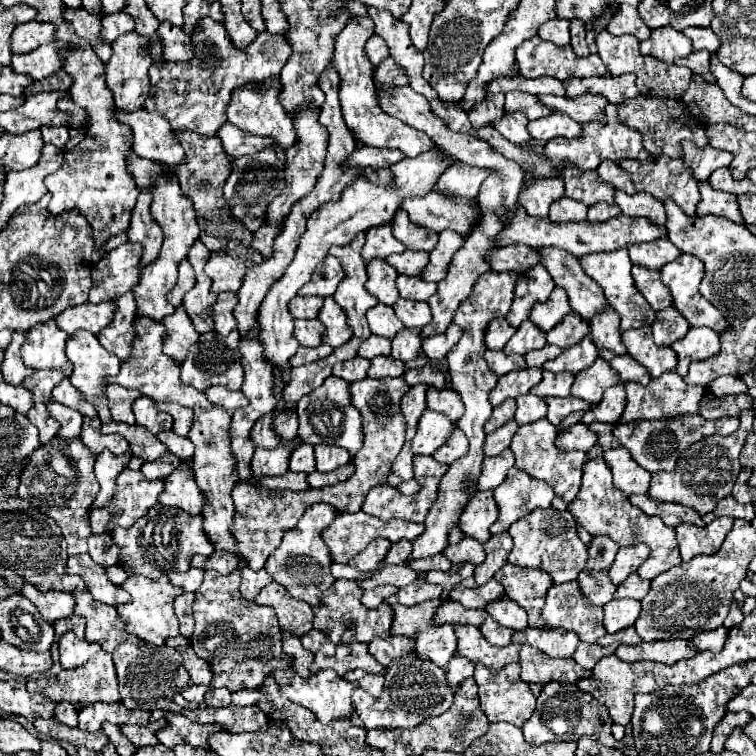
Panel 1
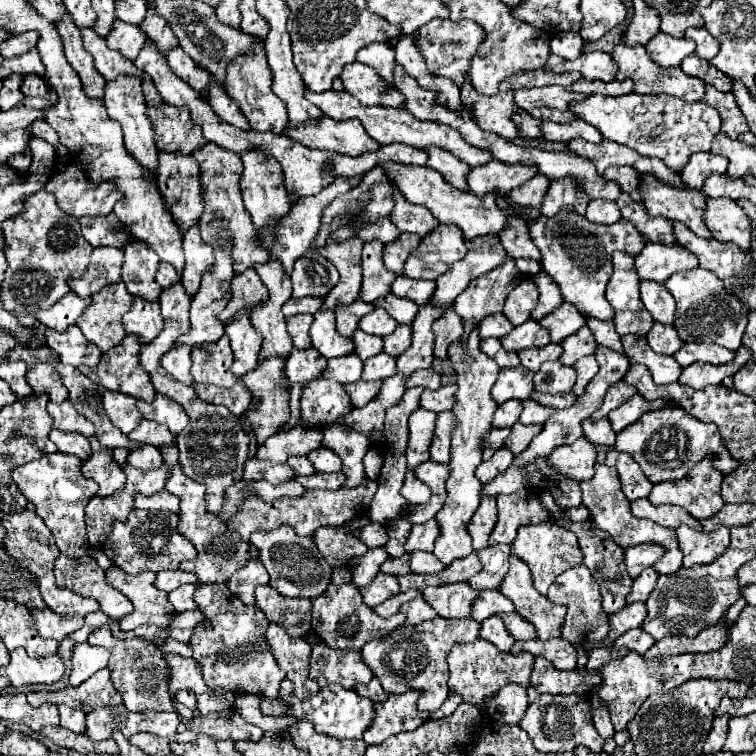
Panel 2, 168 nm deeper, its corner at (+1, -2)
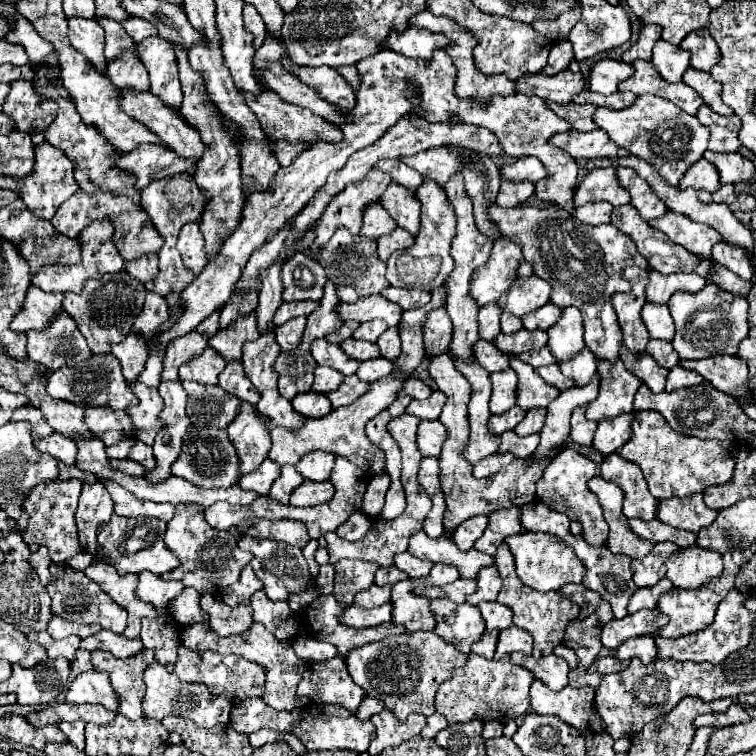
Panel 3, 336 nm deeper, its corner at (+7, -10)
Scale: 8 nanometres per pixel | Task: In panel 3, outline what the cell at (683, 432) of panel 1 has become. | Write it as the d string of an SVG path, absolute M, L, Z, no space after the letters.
M657 411L635 413L631 427L633 427L631 439L615 453L641 467L649 491L657 499L667 499L675 495L681 497L695 491L703 491L709 485L723 485L733 477L737 447L729 441L719 439L703 441L697 437L677 433L665 423L661 413Z

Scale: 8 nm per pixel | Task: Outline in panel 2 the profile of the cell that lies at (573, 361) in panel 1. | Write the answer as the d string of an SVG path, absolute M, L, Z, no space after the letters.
M583 325L575 335L569 335L567 339L563 339L561 347L563 347L561 363L573 365L573 363L579 361L581 357L593 355L597 343L595 343L595 337L591 335L591 329L589 329L587 325Z

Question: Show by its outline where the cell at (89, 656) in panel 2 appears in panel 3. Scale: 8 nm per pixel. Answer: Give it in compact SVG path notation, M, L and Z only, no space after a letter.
M85 671L71 681L67 691L69 703L101 703L109 711L117 711L117 695L113 695L113 687L109 683L109 675L105 671Z

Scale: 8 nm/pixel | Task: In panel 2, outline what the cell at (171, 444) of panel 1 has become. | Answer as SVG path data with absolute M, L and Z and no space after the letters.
M167 445L161 449L161 455L165 459L165 463L169 463L173 467L173 475L167 481L167 491L171 491L173 495L177 495L181 499L181 509L179 509L179 525L177 531L187 537L195 549L197 549L197 559L195 559L195 575L199 577L199 583L225 583L235 571L239 571L241 567L247 565L247 561L251 559L251 551L249 551L249 543L239 539L239 535L235 535L235 531L231 531L223 521L219 521L215 515L211 515L207 511L207 503L205 503L205 487L191 481L189 477L183 475L181 467L179 467L179 451L175 445Z

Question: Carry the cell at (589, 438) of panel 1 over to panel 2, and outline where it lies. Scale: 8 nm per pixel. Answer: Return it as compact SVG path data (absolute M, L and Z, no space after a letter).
M579 437L573 445L557 447L549 455L551 471L579 483L589 481L595 475L595 455L595 447L585 437Z

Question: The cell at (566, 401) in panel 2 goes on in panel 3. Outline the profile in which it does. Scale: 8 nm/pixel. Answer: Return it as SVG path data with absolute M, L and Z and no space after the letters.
M511 355L511 369L517 373L519 377L519 393L517 393L517 405L523 411L529 409L545 409L553 399L557 399L557 395L561 391L557 391L557 387L549 387L537 373L533 367L529 367L527 363L515 359Z

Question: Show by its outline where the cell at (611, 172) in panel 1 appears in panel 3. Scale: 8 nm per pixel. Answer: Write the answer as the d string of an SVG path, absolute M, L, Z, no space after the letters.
M617 167L617 179L619 179L621 187L629 191L631 205L639 211L639 215L645 221L661 217L667 211L665 203L661 203L661 199L657 199L653 189L645 183L645 179L641 179L637 175L637 171L625 169L625 167Z

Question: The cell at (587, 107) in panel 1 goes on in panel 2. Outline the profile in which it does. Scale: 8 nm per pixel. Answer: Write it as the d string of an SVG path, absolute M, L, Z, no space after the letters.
M629 93L621 97L591 95L585 101L573 103L571 109L587 123L597 127L605 139L627 145L639 155L657 157L669 169L681 171L687 159L697 151L709 151L713 137L721 131L719 111L707 103L687 103L671 95L639 95Z

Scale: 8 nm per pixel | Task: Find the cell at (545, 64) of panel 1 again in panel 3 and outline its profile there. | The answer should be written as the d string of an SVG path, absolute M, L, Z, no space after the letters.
M601 59L593 63L589 73L589 89L601 95L609 95L617 91L617 83L625 81L629 75L633 75L633 67L615 61L615 59Z

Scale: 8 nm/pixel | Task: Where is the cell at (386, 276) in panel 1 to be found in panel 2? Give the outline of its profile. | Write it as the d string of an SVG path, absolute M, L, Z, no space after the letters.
M371 241L371 243L363 245L361 299L365 303L373 303L379 297L389 295L391 283L393 283L393 279L397 279L397 275L383 265L381 251L383 251L383 243L379 243L379 241Z

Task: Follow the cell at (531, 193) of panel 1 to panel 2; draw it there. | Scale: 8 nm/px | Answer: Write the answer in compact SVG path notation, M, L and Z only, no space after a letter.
M537 173L533 179L529 179L527 183L515 187L511 193L509 193L509 199L513 203L517 203L519 207L529 207L533 211L539 211L541 207L541 201L543 201L543 195L547 193L547 187L549 187L549 179L543 175L543 173Z

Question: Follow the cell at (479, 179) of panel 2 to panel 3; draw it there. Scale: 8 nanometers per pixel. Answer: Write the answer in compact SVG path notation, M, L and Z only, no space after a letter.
M523 157L503 165L499 173L503 179L509 179L513 183L521 183L521 181L537 183L539 179L545 177L545 167L537 161L537 157Z

